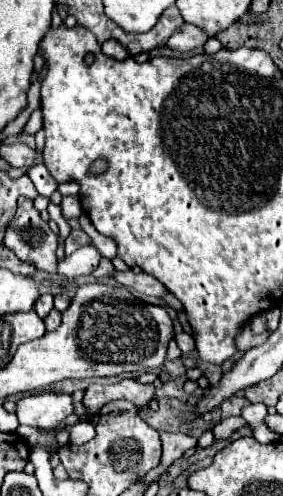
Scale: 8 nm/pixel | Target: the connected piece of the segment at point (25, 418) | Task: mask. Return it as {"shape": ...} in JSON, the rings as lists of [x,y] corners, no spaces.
{"shape":[[[36,393],[16,401],[16,417],[20,425],[54,429],[72,413],[72,397],[60,393]]]}

